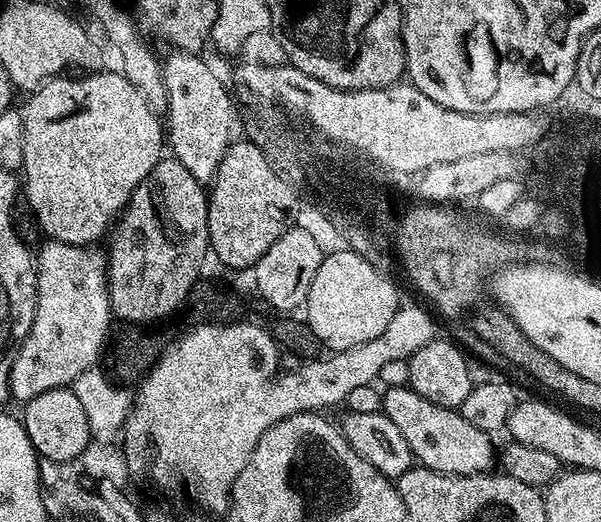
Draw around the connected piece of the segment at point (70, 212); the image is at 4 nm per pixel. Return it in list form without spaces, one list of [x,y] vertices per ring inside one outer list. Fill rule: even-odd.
[[[92,71],[87,75],[76,75],[80,77],[68,77],[72,75],[61,75],[52,78],[39,89],[31,94],[32,97],[28,101],[28,106],[23,106],[24,115],[24,167],[22,170],[22,193],[28,196],[28,205],[32,208],[32,213],[36,216],[38,224],[44,228],[44,237],[61,241],[62,243],[70,243],[71,245],[92,245],[95,237],[100,237],[104,232],[109,232],[110,226],[114,219],[119,218],[123,208],[127,205],[128,200],[132,198],[132,193],[138,187],[138,183],[142,183],[142,179],[146,179],[146,175],[150,175],[150,171],[154,171],[154,167],[162,160],[160,153],[166,149],[166,129],[162,124],[161,118],[150,107],[150,103],[146,103],[146,99],[142,99],[142,91],[138,91],[138,87],[134,87],[134,83],[130,83],[130,79],[124,76],[123,72],[104,73],[105,71]]]

